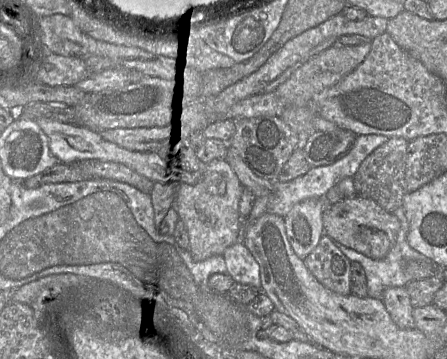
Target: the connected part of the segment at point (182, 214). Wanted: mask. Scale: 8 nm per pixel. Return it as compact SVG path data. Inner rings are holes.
M213 160L201 167L201 179L194 185L176 187L176 215L189 237L189 253L196 262L222 255L226 248L238 242L240 228L239 202L244 187L225 160Z

